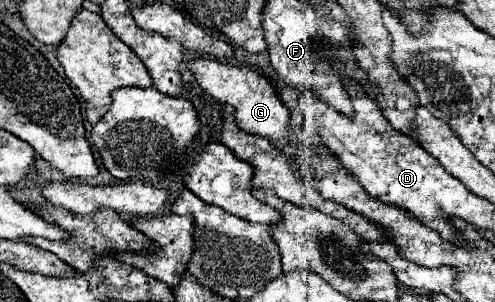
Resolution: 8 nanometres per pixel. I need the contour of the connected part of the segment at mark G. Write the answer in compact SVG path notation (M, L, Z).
M194 58L188 62L190 72L204 92L220 102L228 102L236 110L236 122L244 132L266 136L266 138L286 138L290 134L290 110L280 102L274 88L266 78L246 66L232 66L216 58Z

